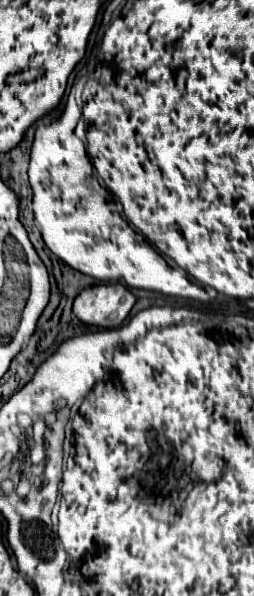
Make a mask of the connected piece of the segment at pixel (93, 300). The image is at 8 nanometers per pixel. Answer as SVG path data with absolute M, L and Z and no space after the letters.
M99 284L79 292L73 302L73 314L83 324L99 328L117 328L129 316L135 296L121 284Z

